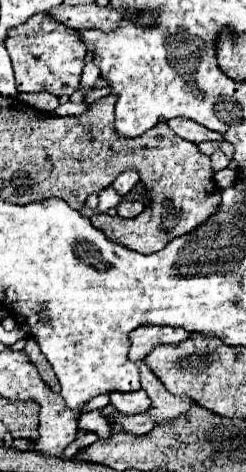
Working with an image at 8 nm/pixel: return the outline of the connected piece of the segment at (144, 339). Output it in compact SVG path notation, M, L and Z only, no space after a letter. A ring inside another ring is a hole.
M142 325L132 331L130 341L130 361L142 361L154 347L158 345L180 345L192 337L192 333L186 333L182 327L168 327L168 325Z

